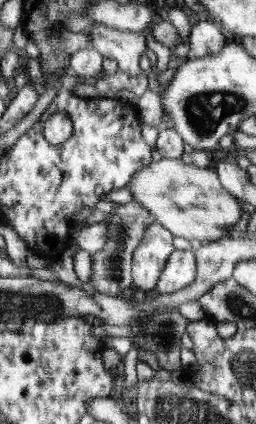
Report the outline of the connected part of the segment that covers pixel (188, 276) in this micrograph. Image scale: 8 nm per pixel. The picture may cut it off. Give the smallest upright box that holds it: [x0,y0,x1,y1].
[156,249,196,295]

